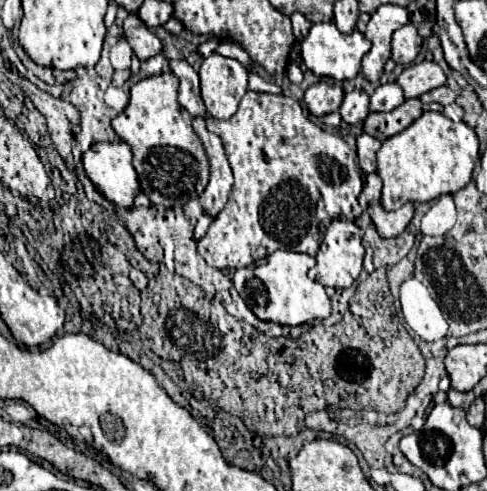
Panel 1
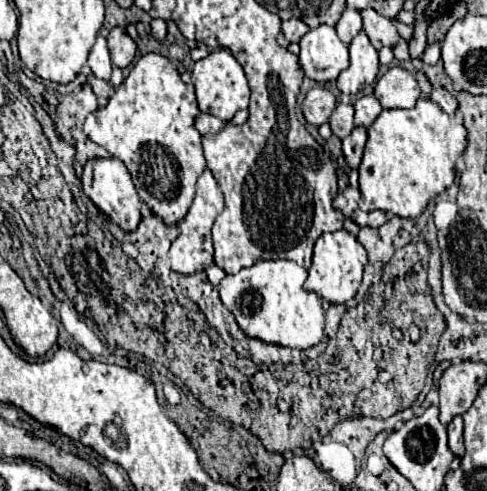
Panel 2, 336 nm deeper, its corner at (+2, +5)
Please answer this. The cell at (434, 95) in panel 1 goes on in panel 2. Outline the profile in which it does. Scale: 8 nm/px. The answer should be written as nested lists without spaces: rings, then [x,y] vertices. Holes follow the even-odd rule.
[[[437,87],[437,89],[433,89],[433,93],[431,93],[431,101],[433,103],[437,103],[445,113],[449,113],[449,115],[453,115],[455,111],[457,111],[457,99],[445,89],[445,87]]]

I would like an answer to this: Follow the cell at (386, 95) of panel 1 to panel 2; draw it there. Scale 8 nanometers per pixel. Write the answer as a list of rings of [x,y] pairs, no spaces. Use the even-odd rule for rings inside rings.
[[[373,93],[363,95],[357,103],[355,103],[355,125],[361,127],[369,127],[381,113],[381,103],[377,103],[377,97]]]

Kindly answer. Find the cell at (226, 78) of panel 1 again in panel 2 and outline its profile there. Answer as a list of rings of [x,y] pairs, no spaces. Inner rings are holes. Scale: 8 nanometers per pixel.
[[[227,49],[213,51],[205,59],[197,61],[191,71],[191,79],[195,85],[199,109],[219,117],[221,121],[229,121],[229,119],[233,119],[233,115],[237,111],[249,107],[249,87],[247,87],[243,67],[237,63],[237,59]]]

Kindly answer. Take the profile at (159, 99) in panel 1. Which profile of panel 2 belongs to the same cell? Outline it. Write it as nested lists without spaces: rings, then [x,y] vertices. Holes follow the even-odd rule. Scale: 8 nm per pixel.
[[[147,53],[135,63],[109,103],[85,121],[85,135],[125,163],[141,201],[167,225],[175,225],[185,217],[193,203],[195,181],[207,167],[201,135],[193,125],[197,113],[193,85],[181,81],[167,57]]]

